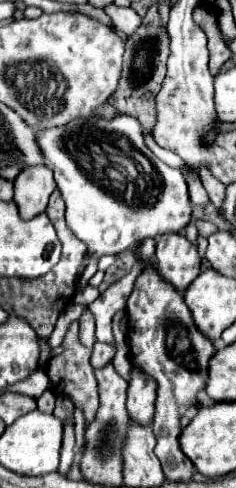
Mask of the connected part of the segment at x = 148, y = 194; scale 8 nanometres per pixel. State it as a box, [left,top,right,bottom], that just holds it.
[38,116,192,286]

